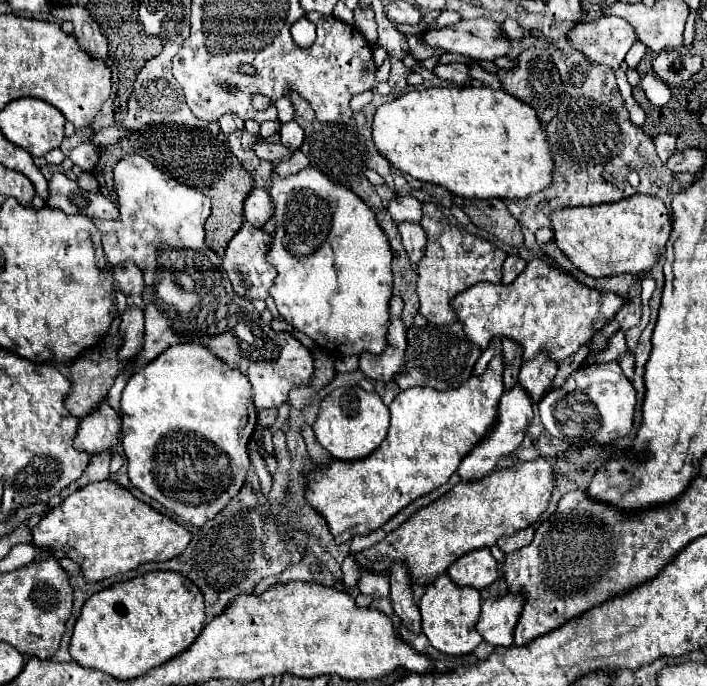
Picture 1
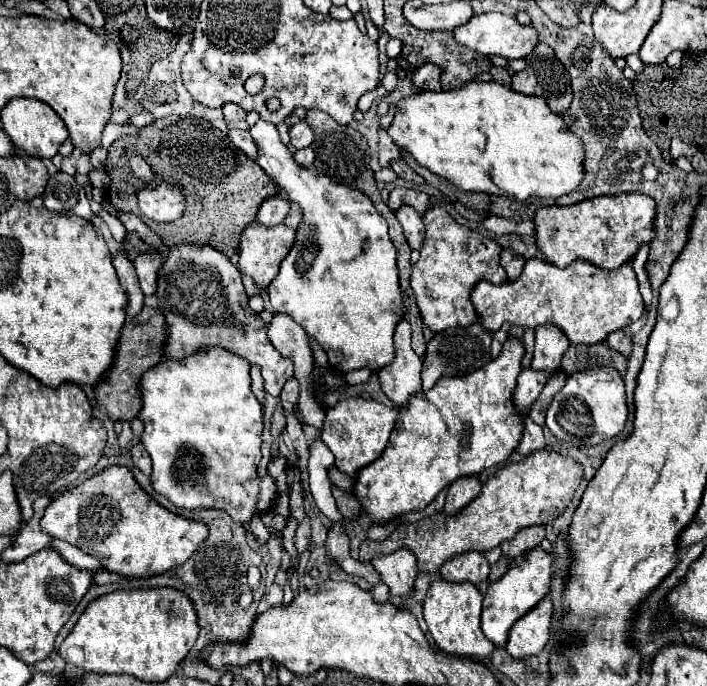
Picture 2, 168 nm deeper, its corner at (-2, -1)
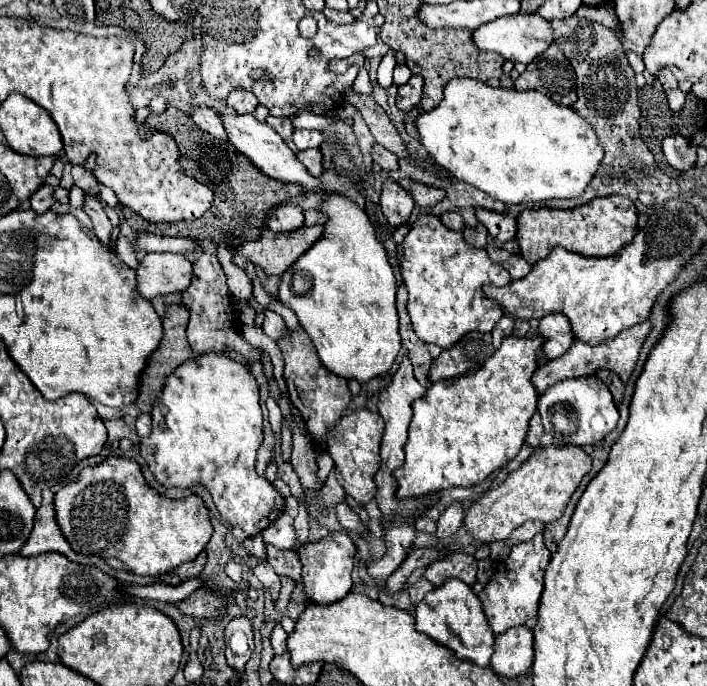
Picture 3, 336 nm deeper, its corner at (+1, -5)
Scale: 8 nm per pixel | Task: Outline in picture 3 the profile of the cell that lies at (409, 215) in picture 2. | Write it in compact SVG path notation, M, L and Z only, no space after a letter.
M386 179L382 183L380 207L382 207L382 213L386 215L388 223L398 229L400 225L408 223L410 213L414 209L414 199L406 189L400 187L400 183L396 183L392 179Z

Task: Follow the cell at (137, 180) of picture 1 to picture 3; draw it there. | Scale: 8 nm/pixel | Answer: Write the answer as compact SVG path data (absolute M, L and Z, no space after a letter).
M202 257L200 261L194 263L194 279L192 285L182 293L182 305L190 307L190 323L186 329L188 343L196 353L222 353L222 347L232 347L238 353L242 353L246 359L260 357L260 351L250 347L244 337L238 333L238 321L234 307L230 303L230 291L226 285L226 275L218 263L216 257Z

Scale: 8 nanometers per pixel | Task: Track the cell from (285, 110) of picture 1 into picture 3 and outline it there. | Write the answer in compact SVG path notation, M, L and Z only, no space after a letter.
M302 111L291 118L291 122L296 129L311 129L323 131L330 127L333 119L330 117L315 115L308 111Z

